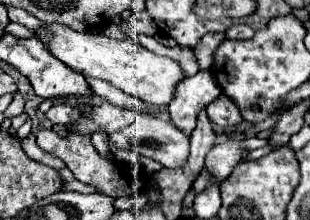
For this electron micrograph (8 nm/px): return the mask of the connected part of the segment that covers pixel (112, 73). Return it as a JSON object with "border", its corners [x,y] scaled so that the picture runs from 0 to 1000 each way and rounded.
{"border":[[[148,109],[142,136],[116,145],[116,164],[148,200],[148,218],[200,273],[213,300],[226,300],[245,327],[265,327],[277,345],[329,355],[355,373],[361,391],[387,400],[394,418],[439,436],[477,473],[497,482],[535,482],[561,445],[568,391],[600,355],[581,291],[555,264],[510,255],[471,218],[458,218],[439,182],[400,173],[368,182],[335,155],[284,155],[284,145],[245,145],[219,136],[219,118],[194,109]]]}

